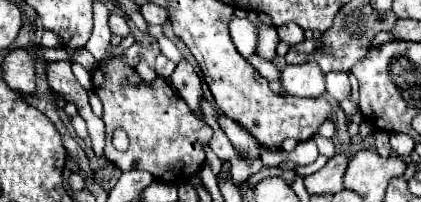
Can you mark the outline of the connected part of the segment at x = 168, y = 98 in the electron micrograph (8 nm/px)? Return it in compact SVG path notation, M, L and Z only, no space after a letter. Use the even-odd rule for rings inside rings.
M110 44L106 50L106 58L102 62L98 62L92 80L94 80L94 92L98 94L98 98L104 104L104 114L102 120L106 124L106 146L104 146L104 158L108 162L112 162L114 166L118 166L122 172L128 170L146 170L150 172L154 178L164 180L164 182L184 182L188 178L192 178L194 174L198 174L202 162L204 162L204 150L202 146L208 144L208 140L212 138L212 128L202 124L192 112L190 108L184 104L184 100L180 100L168 86L156 86L156 84L148 84L144 86L140 74L126 62L124 58L124 48L122 46L114 46ZM116 128L122 128L128 138L130 138L130 146L126 152L118 152L112 146L112 132Z

